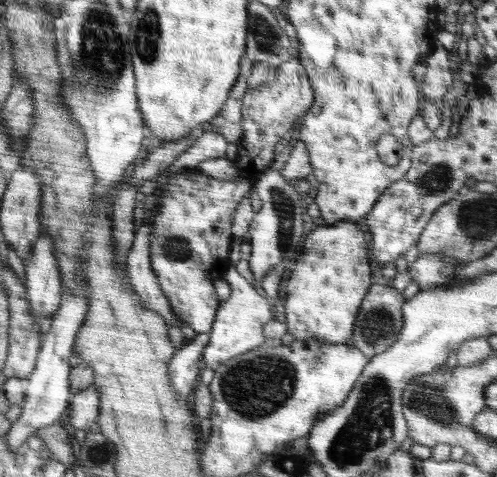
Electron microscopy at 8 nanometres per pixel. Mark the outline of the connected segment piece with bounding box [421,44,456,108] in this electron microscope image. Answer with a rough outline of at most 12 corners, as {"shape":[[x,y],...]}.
{"shape":[[437,44],[424,64],[421,90],[438,101],[456,77],[448,51]]}

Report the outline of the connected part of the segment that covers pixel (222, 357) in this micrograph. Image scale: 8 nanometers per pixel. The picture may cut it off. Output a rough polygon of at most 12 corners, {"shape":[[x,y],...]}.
{"shape":[[234,266],[202,351],[212,370],[264,345],[272,303]]}

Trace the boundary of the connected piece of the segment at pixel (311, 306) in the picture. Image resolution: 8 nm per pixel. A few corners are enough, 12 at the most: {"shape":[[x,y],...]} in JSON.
{"shape":[[316,227],[286,282],[294,340],[352,337],[368,233]]}

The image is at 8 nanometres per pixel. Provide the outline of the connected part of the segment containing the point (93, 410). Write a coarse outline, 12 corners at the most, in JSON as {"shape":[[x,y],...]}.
{"shape":[[92,384],[73,396],[70,426],[93,427],[100,389]]}

